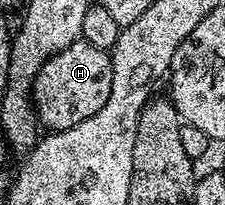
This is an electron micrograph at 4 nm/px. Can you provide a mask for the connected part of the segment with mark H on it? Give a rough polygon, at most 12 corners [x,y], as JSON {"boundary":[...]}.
{"boundary":[[83,39],[32,81],[45,130],[69,129],[110,99],[109,50]]}

